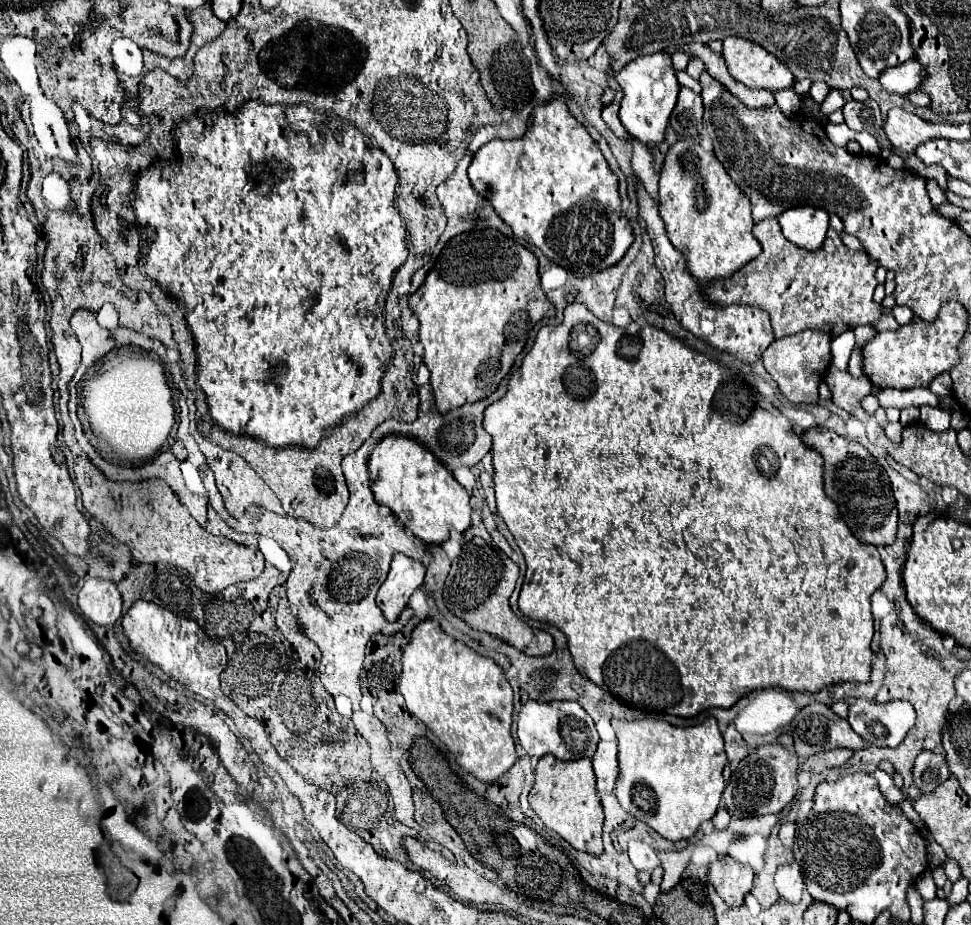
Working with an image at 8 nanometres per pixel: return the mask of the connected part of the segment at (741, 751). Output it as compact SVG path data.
M732 724L724 732L724 742L726 742L728 762L740 762L740 760L744 760L744 756L748 756L748 744L744 742L744 738L736 732L736 728Z

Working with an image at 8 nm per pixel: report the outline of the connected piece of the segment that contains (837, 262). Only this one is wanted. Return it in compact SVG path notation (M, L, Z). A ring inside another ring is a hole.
M768 218L768 220L758 222L754 226L754 236L762 244L762 254L758 258L754 258L752 262L748 262L746 266L742 266L730 278L712 280L708 284L702 284L700 292L708 302L718 302L722 306L748 304L748 306L762 308L764 312L770 314L776 338L798 334L802 330L818 330L818 332L824 332L828 338L836 338L844 330L854 330L860 324L874 324L882 316L882 304L876 304L872 300L874 288L878 284L876 270L880 264L876 260L872 260L864 250L858 252L858 250L848 248L842 242L838 232L830 230L824 244L816 252L798 248L796 244L788 242L782 236L780 224L776 218Z

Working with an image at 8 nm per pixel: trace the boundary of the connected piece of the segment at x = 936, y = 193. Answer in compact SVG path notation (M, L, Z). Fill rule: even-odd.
M928 180L928 196L930 196L930 202L932 202L932 206L940 206L942 202L946 202L946 198L944 198L944 192L938 188L938 184L936 184L936 180Z

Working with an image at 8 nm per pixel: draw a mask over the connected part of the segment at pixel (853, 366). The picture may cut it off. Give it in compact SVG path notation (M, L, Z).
M854 348L854 350L852 350L852 356L850 356L850 362L848 362L848 374L850 374L850 376L856 376L856 378L864 376L862 360L864 360L864 358L862 358L860 348Z

